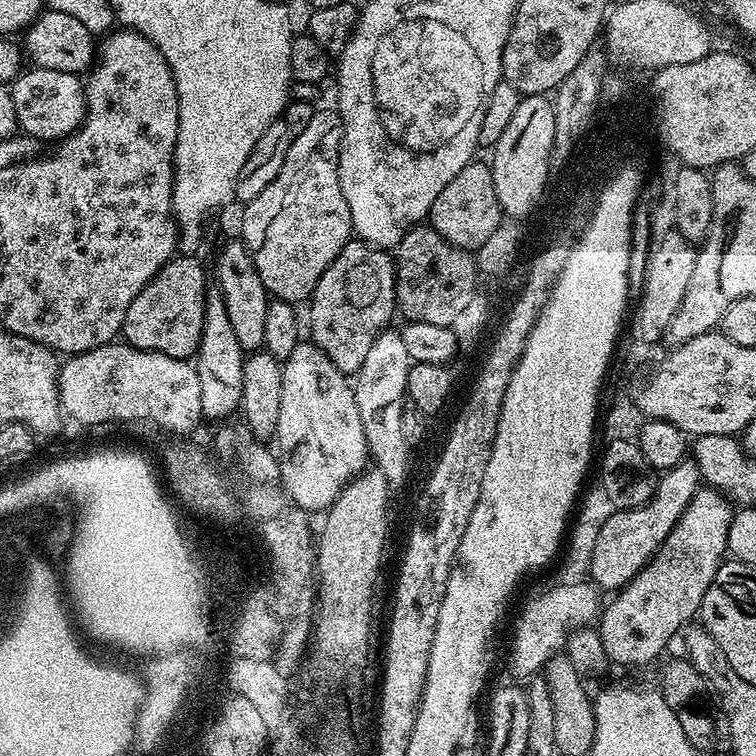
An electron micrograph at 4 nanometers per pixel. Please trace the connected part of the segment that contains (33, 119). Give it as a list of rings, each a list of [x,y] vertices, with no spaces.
[[[32,66],[21,71],[20,75],[11,81],[10,87],[14,98],[16,123],[23,135],[33,136],[41,142],[59,142],[80,128],[86,111],[86,84],[80,76],[66,74],[62,70],[46,70]]]

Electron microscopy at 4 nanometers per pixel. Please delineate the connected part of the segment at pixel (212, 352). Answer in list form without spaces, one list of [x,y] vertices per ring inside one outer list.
[[[209,287],[204,298],[200,346],[196,349],[194,357],[198,386],[202,388],[202,417],[205,421],[227,421],[229,419],[227,416],[239,409],[242,398],[242,366],[245,355],[244,349],[238,346],[238,338],[234,338],[234,330],[231,328],[230,318],[226,314],[226,302],[222,298],[219,288]]]

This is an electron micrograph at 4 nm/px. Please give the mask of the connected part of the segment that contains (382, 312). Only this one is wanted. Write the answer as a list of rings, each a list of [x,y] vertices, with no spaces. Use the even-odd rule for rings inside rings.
[[[355,238],[349,239],[348,244],[334,258],[334,262],[330,262],[322,278],[318,278],[308,306],[306,324],[307,327],[308,324],[312,327],[311,343],[320,347],[322,354],[330,358],[330,362],[339,372],[355,374],[362,366],[362,361],[365,360],[366,353],[370,351],[370,346],[374,346],[374,338],[393,323],[392,312],[394,316],[397,311],[396,266],[393,257],[385,249],[374,248]]]

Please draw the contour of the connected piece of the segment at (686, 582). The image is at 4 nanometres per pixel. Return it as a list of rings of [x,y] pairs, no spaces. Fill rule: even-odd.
[[[709,486],[697,488],[660,551],[609,599],[613,599],[609,604],[607,601],[598,617],[598,631],[604,652],[613,665],[648,664],[658,659],[664,647],[675,638],[676,631],[678,636],[689,623],[687,620],[699,613],[702,598],[706,598],[706,590],[714,582],[714,574],[725,563],[733,512],[733,505],[723,492]],[[707,500],[713,500],[720,507],[724,515],[721,520],[714,509],[703,508]],[[719,524],[720,528],[716,528]]]

